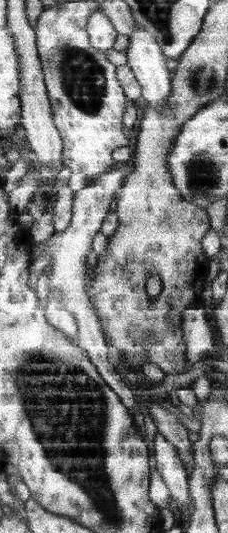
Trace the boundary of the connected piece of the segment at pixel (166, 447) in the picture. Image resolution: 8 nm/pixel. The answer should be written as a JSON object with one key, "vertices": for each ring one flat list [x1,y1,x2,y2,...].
{"vertices":[[158,431,154,440,154,456,156,469,169,490,170,498,175,501,179,510,187,509,192,499,190,493,190,475,186,471,186,463,179,455,179,450]]}

